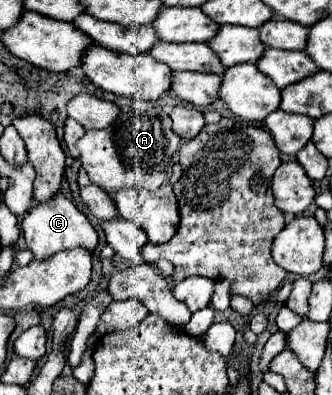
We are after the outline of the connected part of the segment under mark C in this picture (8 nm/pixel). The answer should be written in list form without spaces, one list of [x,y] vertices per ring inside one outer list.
[[[61,193],[53,201],[29,209],[23,217],[21,229],[23,229],[27,249],[33,253],[33,259],[37,259],[37,261],[49,259],[55,253],[65,251],[65,249],[83,247],[85,251],[91,253],[97,247],[97,231],[93,229],[89,219],[69,199],[65,199]]]

